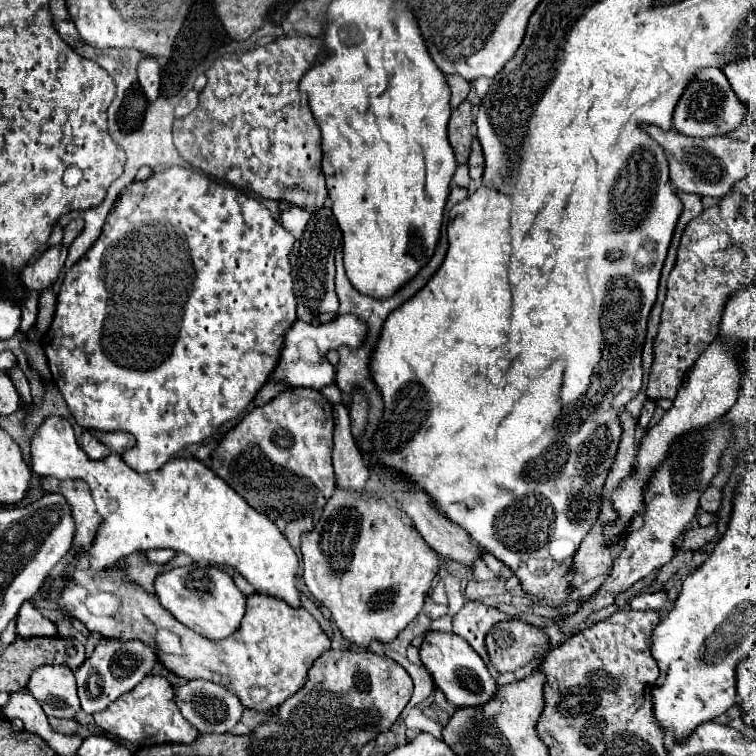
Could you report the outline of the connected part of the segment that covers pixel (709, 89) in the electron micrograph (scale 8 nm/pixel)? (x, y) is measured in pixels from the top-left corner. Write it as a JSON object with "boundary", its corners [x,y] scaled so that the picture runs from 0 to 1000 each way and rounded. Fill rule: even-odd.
{"boundary":[[[927,90],[917,108],[906,116],[906,124],[901,124],[893,148],[890,148],[890,169],[919,183],[935,183],[935,180],[954,180],[967,172],[972,172],[985,156],[985,140],[980,140],[980,132],[970,124],[970,116],[964,114],[964,106],[959,103],[959,95],[954,90]]]}

